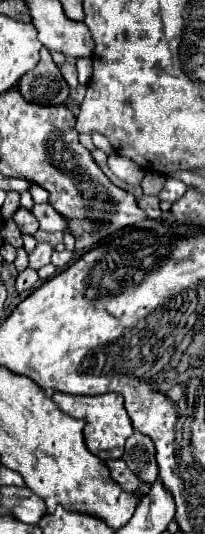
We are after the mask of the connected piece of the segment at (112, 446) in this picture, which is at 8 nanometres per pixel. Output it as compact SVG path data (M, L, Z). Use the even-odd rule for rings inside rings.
M56 392L52 400L60 406L62 412L66 412L72 418L82 418L86 422L84 428L84 442L86 448L98 456L100 460L112 460L112 458L122 458L124 454L124 442L128 436L134 434L134 426L130 422L130 416L124 408L122 396L110 392L110 394L100 394L100 396L72 396L72 394L60 394Z

